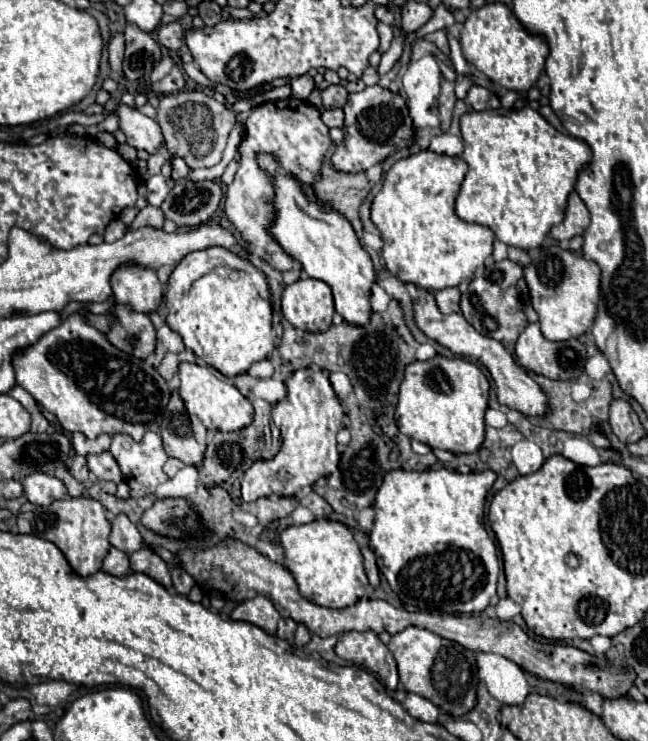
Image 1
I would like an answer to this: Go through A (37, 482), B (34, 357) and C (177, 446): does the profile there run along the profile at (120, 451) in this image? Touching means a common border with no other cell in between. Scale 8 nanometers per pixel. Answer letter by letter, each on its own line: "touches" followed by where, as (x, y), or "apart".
A: apart
B: touches (133, 438)
C: touches (162, 445)

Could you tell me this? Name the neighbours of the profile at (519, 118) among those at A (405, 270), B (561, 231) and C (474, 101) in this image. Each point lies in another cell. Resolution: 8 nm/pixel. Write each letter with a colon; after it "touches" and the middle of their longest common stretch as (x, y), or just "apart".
A: touches (455, 200)
B: touches (564, 212)
C: touches (484, 110)

